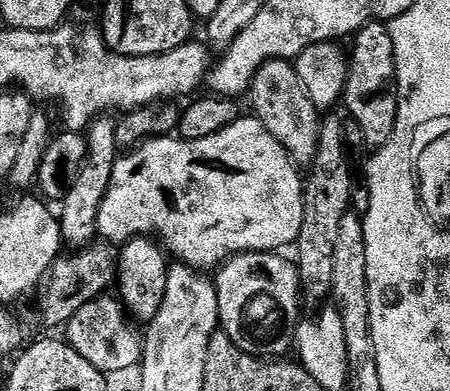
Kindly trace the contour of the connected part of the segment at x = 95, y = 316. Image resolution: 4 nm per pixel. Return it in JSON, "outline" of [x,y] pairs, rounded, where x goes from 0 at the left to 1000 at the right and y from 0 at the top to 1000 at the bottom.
{"outline":[[[256,760],[238,762],[209,765],[198,780],[171,790],[167,808],[144,831],[147,875],[227,954],[282,949],[289,939],[307,941],[318,916],[318,872],[311,849],[300,849],[302,829],[273,793],[271,772]]]}

